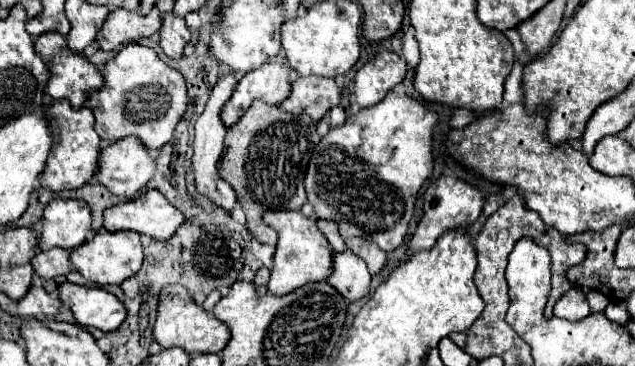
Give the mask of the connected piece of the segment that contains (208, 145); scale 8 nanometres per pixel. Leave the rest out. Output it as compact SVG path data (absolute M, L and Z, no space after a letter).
M233 70L223 72L219 82L217 82L217 86L213 88L213 92L211 92L211 96L207 100L205 112L195 122L195 142L193 142L193 170L195 170L197 190L199 190L199 194L207 196L209 200L213 200L217 206L225 208L227 212L231 212L233 206L235 206L235 190L229 186L229 182L225 182L219 176L217 164L219 164L219 160L223 156L223 138L225 138L225 132L227 132L227 126L221 120L221 110L223 110L225 102L231 98L235 86L237 86L235 72Z

